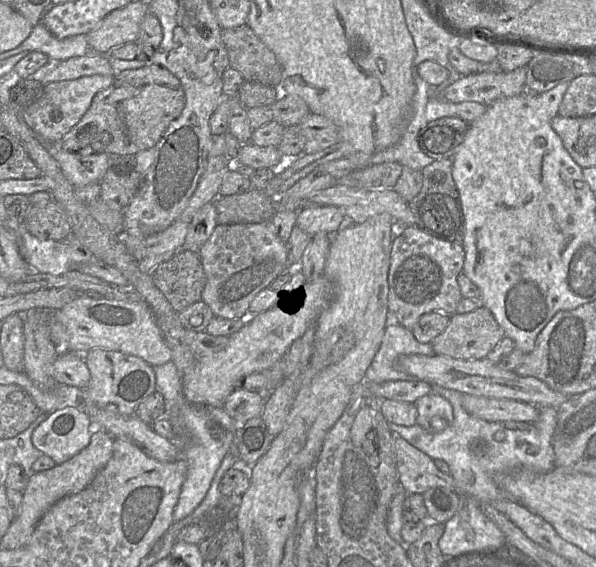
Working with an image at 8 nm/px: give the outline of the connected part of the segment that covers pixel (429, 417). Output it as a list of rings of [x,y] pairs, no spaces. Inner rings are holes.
[[[429,393],[416,403],[416,424],[430,433],[439,433],[448,428],[454,419],[453,408],[440,395]]]

